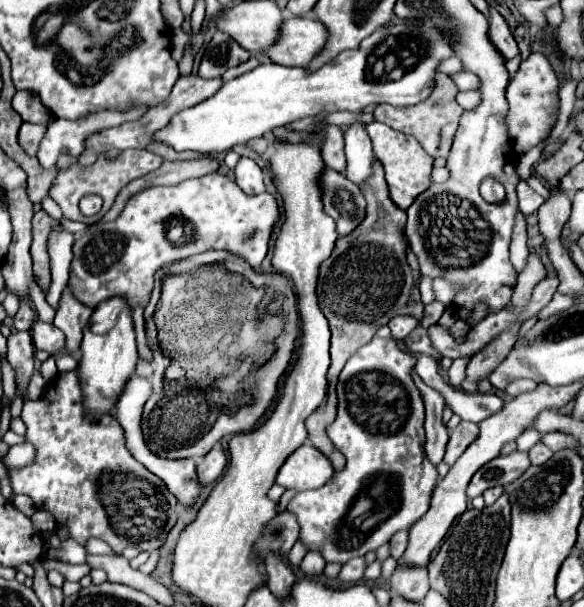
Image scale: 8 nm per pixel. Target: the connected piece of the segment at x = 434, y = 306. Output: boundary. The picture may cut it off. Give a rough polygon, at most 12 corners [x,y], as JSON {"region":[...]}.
{"region":[[440,301],[426,305],[422,327],[438,323],[446,311]]}

